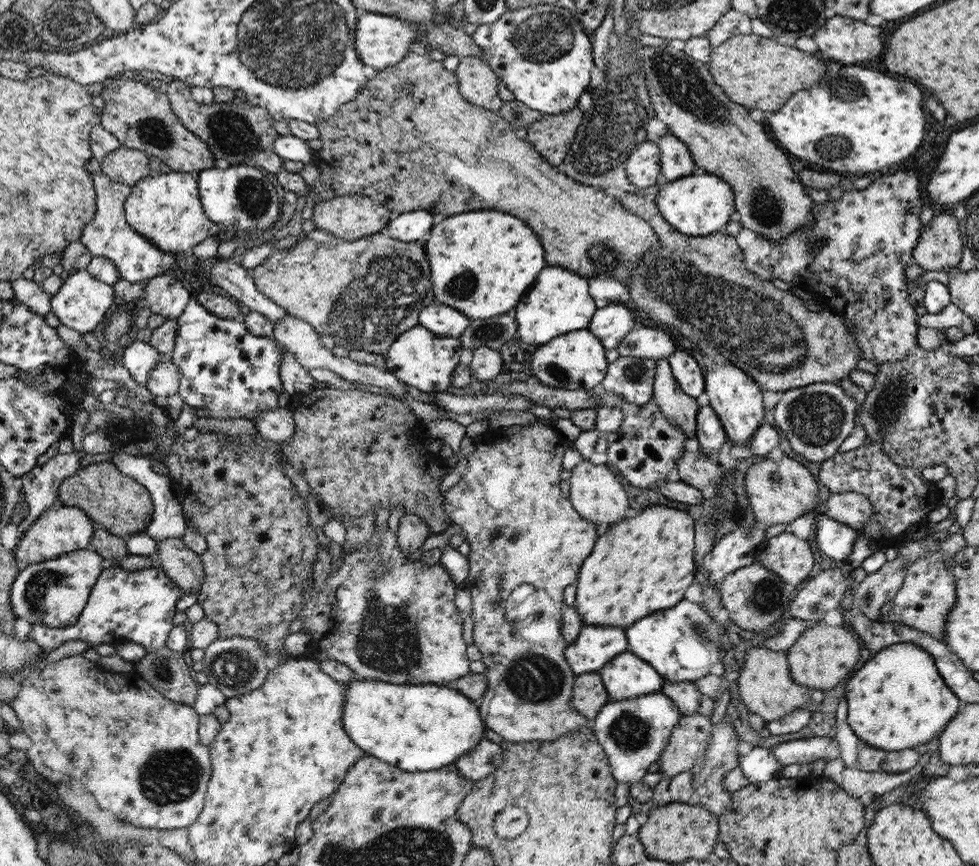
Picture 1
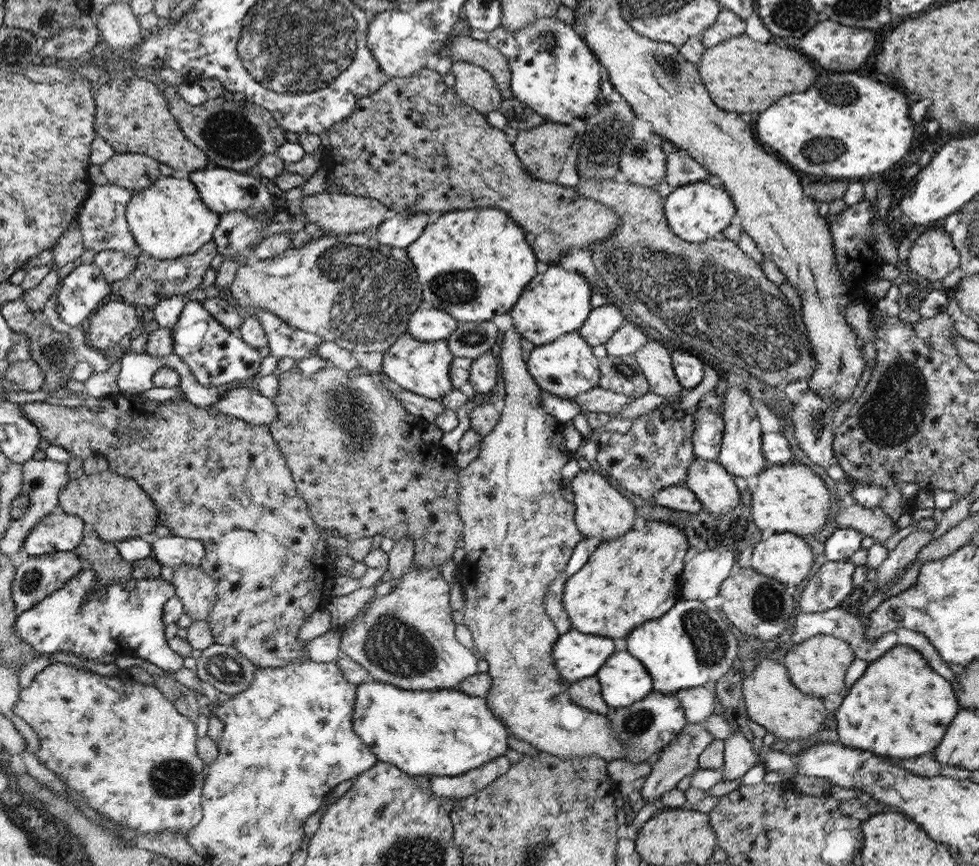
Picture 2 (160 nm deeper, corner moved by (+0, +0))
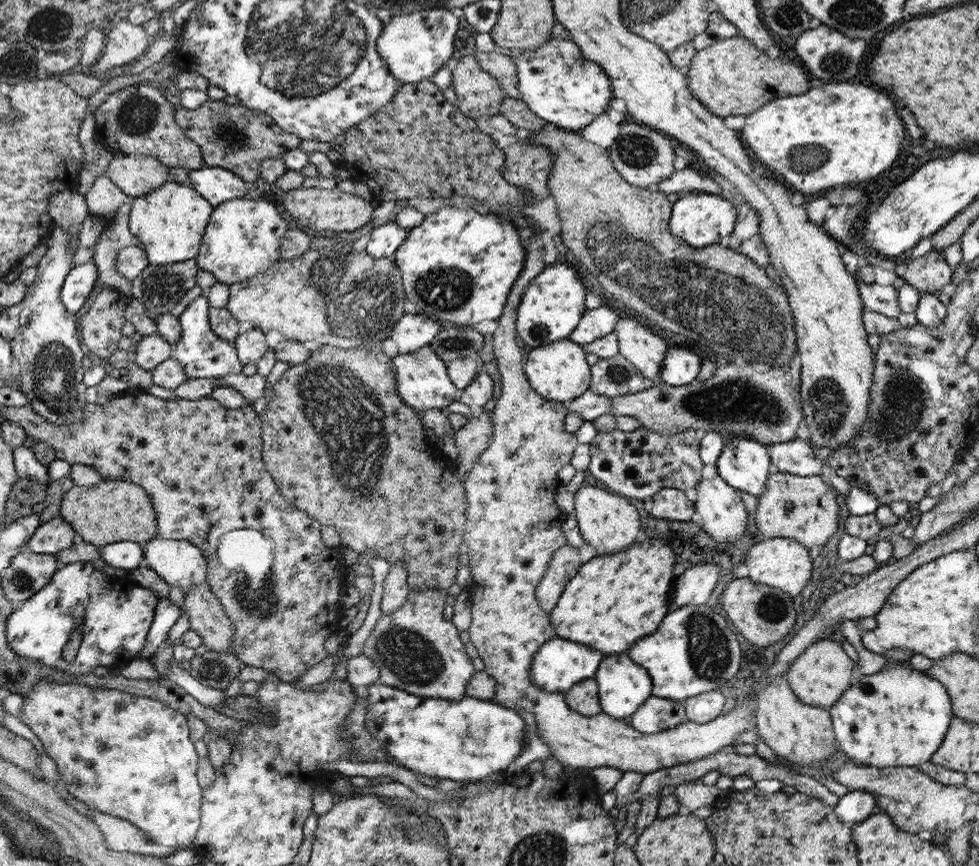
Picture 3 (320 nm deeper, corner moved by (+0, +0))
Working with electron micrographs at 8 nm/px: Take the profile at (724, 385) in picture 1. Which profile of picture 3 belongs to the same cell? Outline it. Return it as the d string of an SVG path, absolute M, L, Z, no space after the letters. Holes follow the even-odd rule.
M735 436L726 439L715 464L722 480L740 492L758 497L768 490L770 457L768 447L753 437Z

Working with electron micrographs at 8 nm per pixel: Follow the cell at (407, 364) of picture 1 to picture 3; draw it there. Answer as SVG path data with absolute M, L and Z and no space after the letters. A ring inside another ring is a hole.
M430 344L419 348L416 352L398 354L392 360L397 373L397 392L414 411L446 409L446 406L450 406L456 400L455 384L450 382L451 377L449 372L446 372L446 362L437 356Z

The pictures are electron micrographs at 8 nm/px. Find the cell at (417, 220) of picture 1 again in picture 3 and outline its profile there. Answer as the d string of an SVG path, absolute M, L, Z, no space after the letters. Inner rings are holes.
M395 222L380 225L372 230L366 249L374 257L393 259L408 236L409 231Z

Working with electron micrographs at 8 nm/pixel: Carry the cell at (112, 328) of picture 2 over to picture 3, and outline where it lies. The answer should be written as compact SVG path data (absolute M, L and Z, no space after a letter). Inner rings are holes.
M102 288L88 312L80 318L82 342L92 355L107 359L118 349L122 338L122 316L112 316L110 306L118 302L118 294Z

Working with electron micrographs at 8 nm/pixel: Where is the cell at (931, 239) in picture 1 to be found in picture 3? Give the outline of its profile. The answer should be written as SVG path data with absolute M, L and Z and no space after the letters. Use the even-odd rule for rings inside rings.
M931 250L916 259L910 259L906 264L904 281L926 294L937 294L937 290L947 288L955 268L945 259L940 259L939 253L940 250Z

